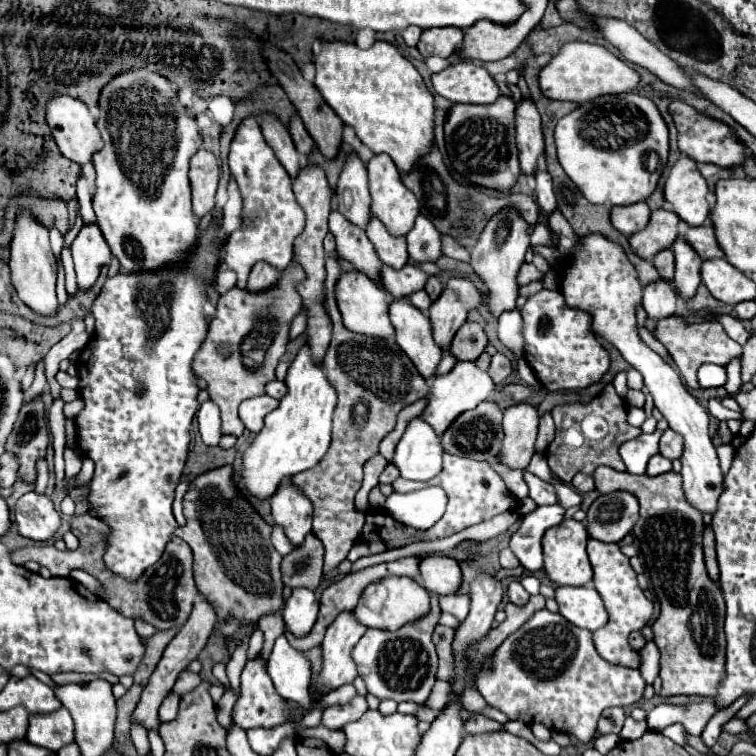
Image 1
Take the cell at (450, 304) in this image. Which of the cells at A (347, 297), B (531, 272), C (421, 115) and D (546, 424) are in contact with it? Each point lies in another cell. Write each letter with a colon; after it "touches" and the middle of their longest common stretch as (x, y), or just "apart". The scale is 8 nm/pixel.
A: apart
B: apart
C: apart
D: apart

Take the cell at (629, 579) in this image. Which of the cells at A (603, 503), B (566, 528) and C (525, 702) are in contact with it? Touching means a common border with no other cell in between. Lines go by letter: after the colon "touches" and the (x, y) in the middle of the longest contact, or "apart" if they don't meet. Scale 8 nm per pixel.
A: touches (602, 542)
B: touches (589, 561)
C: touches (607, 660)

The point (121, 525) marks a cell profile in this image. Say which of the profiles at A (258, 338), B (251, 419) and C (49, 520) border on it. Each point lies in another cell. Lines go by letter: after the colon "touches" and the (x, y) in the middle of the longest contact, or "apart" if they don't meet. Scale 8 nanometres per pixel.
A: touches (197, 351)
B: apart
C: apart

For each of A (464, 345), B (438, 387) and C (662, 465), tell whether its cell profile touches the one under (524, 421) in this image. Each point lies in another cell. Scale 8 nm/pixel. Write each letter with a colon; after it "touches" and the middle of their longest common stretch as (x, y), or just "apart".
A: apart
B: apart
C: apart

